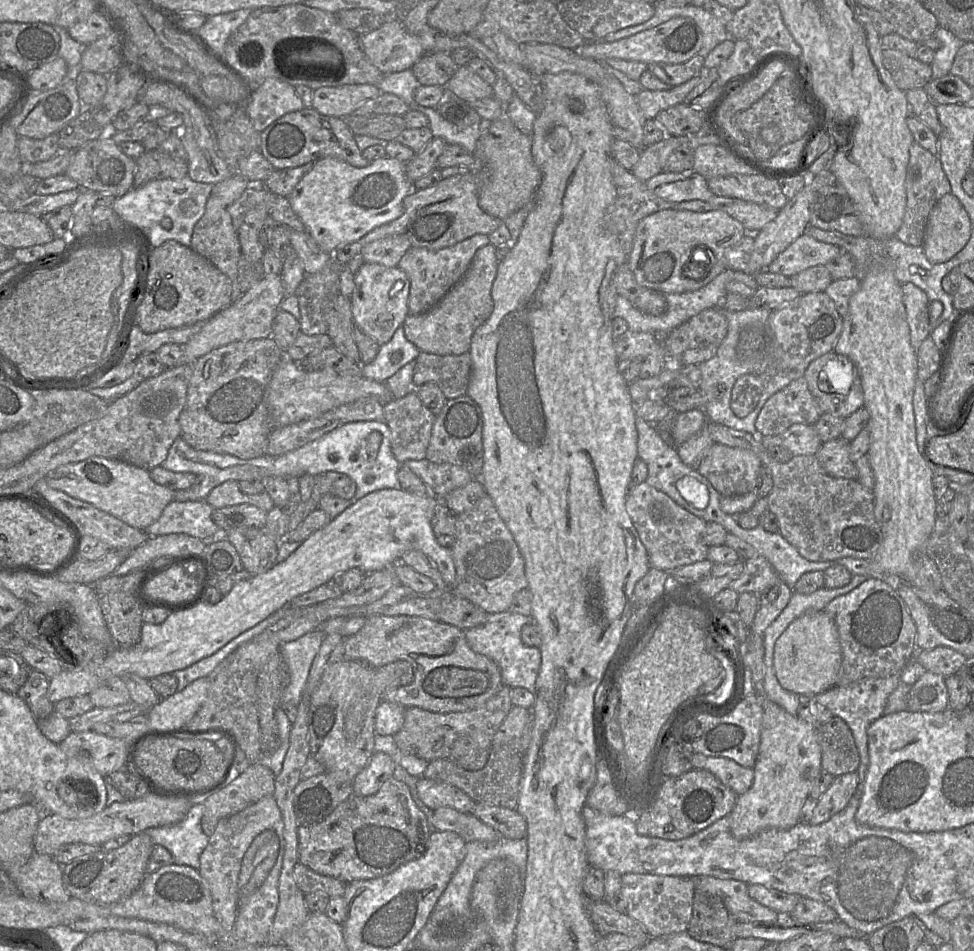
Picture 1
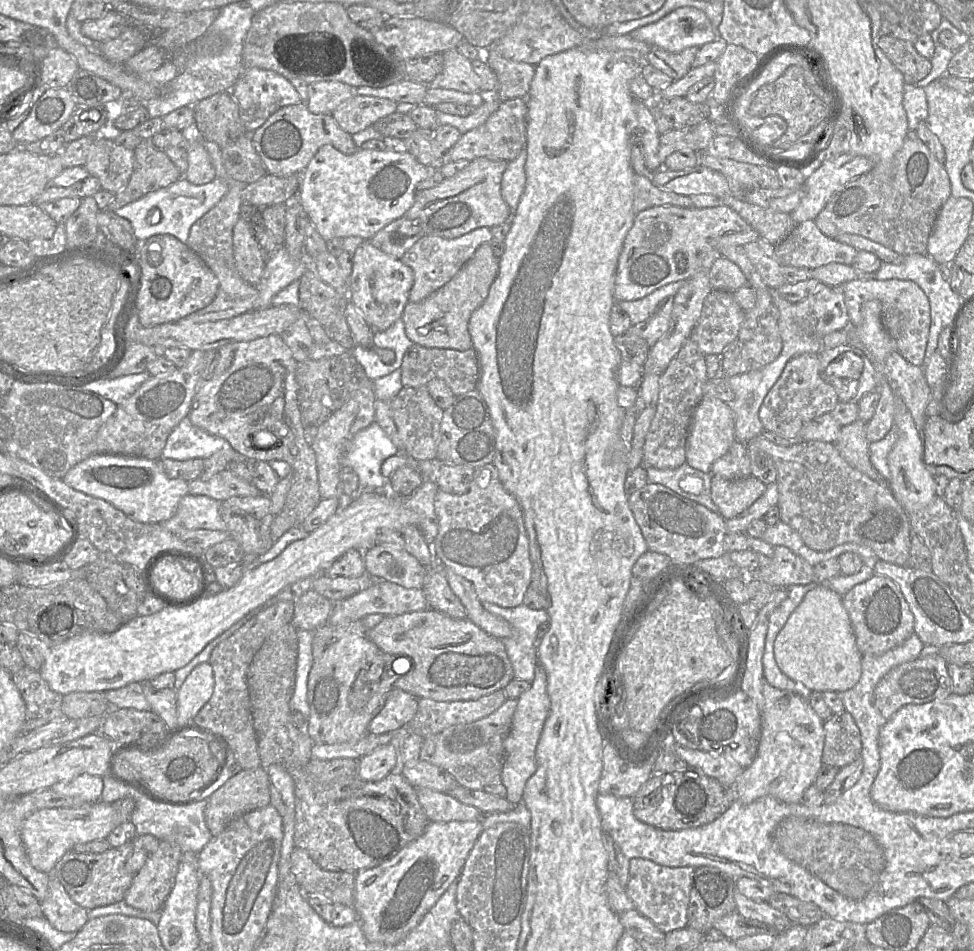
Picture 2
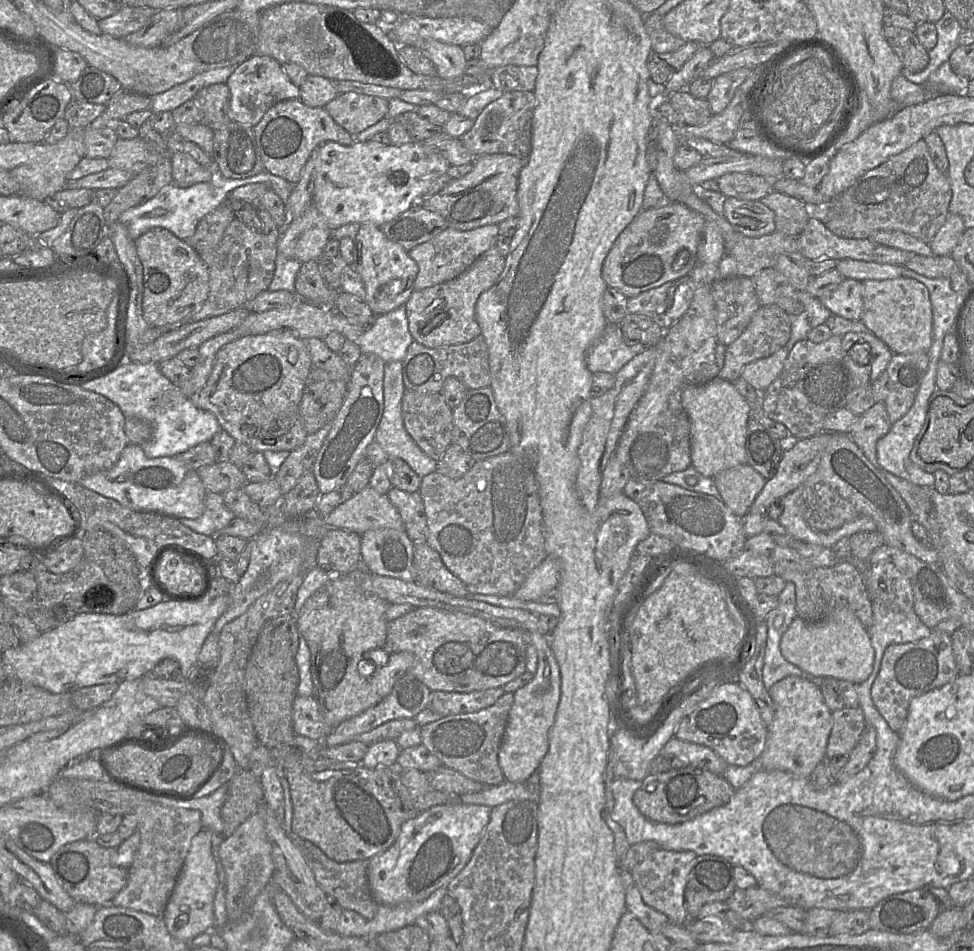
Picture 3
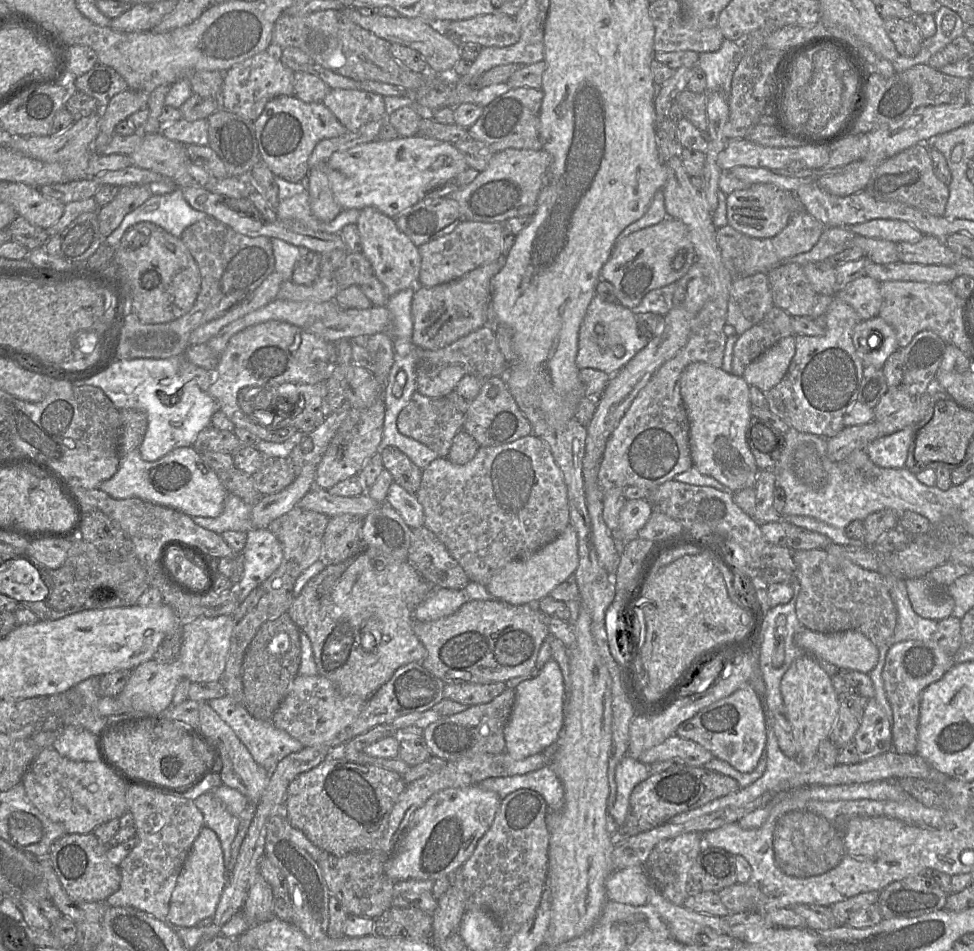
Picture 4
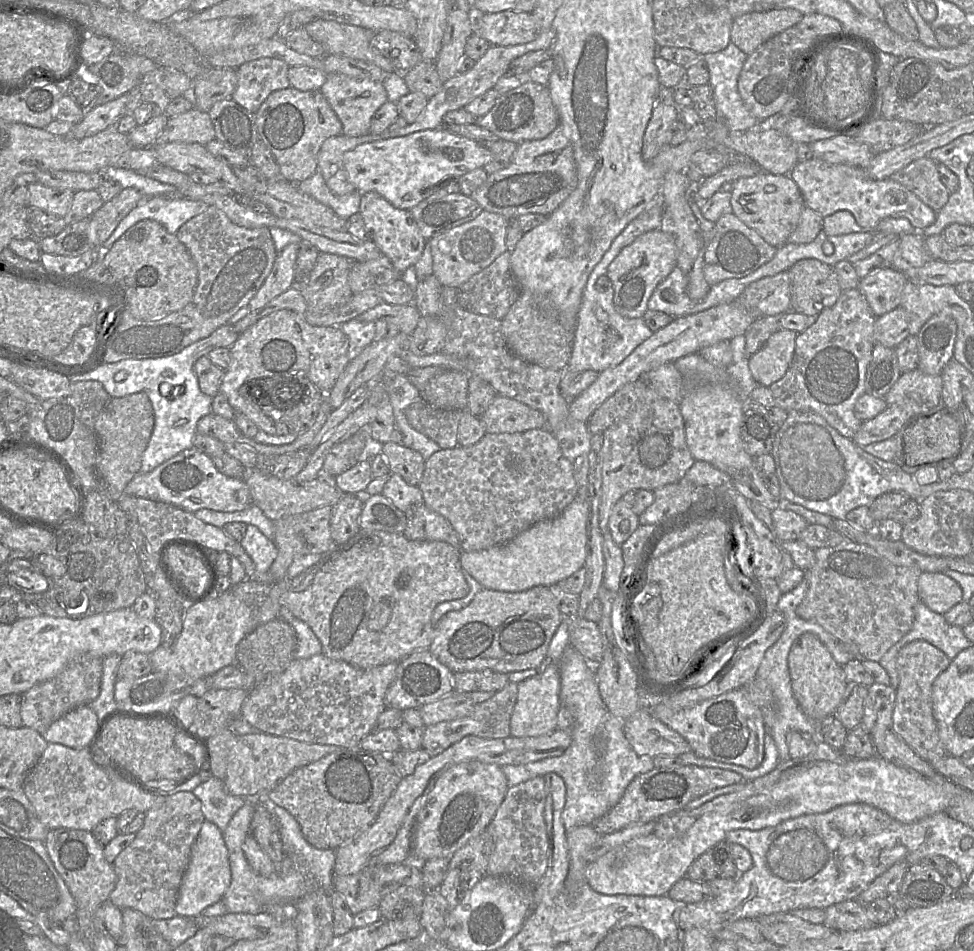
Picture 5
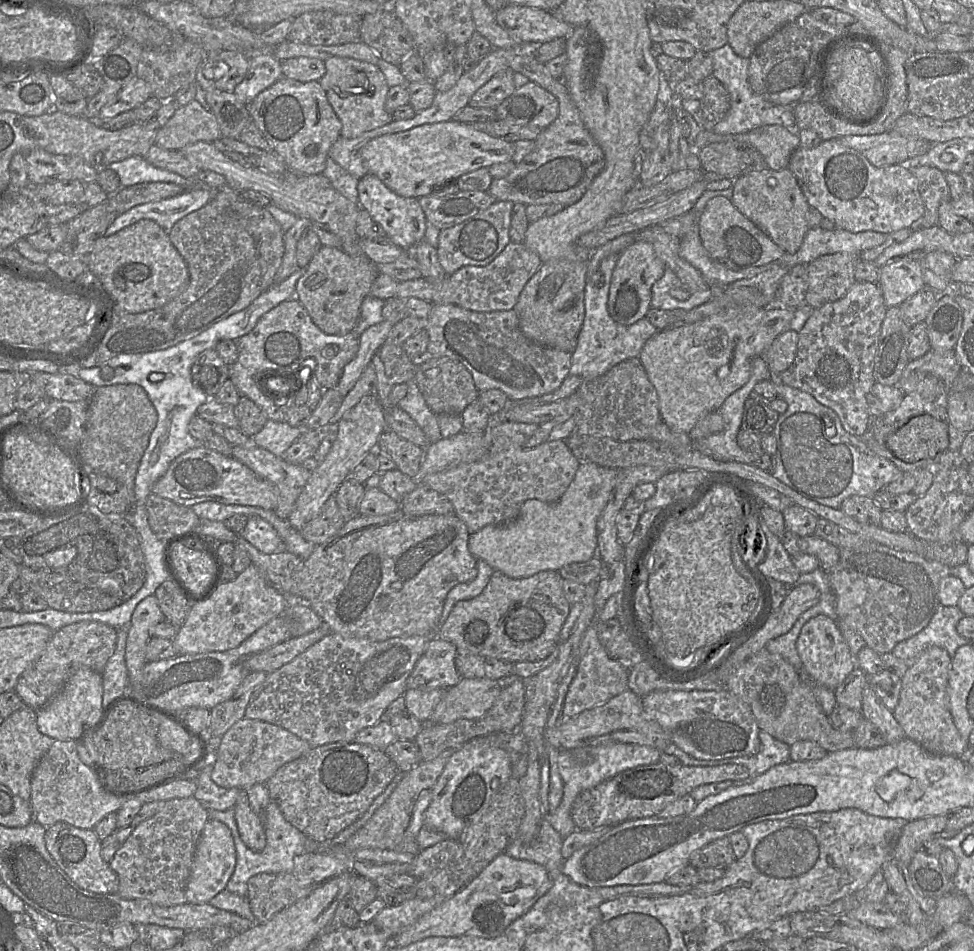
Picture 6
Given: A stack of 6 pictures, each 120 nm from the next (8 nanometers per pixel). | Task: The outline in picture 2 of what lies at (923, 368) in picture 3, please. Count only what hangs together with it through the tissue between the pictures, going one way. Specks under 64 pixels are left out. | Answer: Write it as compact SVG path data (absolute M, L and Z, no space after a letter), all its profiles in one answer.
M885 378L878 384L880 400L873 417L866 424L866 438L869 443L883 439L894 425L896 394Z

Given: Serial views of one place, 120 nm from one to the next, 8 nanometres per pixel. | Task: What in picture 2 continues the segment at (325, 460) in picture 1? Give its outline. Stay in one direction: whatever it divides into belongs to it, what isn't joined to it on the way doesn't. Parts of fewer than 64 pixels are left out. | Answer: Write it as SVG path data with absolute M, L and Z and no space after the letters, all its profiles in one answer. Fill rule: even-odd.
M185 417L168 436L160 458L184 461L206 459L215 453L221 453L228 463L249 460L234 450L227 440L195 427ZM374 421L350 440L342 459L342 467L351 467L363 491L386 491L389 480L381 474L383 462L398 454L398 448Z

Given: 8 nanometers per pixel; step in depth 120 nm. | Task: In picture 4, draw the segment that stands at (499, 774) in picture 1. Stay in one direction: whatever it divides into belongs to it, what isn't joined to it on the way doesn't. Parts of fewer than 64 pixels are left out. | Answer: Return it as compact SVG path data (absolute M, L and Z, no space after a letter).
M506 688L492 701L473 705L466 710L442 716L425 727L422 736L431 756L455 761L477 753L500 754L505 751L504 727L515 700L515 689Z

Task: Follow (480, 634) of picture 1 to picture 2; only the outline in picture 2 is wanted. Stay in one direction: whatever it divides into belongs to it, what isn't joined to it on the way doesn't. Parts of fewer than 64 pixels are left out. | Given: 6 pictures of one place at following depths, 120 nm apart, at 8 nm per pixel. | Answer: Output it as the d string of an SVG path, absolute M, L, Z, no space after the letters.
M480 602L483 607L506 620L511 628L512 635L510 637L502 638L508 658L512 664L514 679L524 680L532 683L535 677L535 668L537 664L537 650L538 650L538 632L537 629L540 625L549 622L549 615L545 609L533 610L521 604L513 608L504 608L489 602Z

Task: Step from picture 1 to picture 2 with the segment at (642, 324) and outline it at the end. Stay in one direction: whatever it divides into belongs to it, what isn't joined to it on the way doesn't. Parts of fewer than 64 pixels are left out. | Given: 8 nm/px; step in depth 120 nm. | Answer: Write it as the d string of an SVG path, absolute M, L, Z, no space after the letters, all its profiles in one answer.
M684 281L669 283L643 298L617 302L629 315L632 325L636 325L650 318L666 299L677 294L683 284Z

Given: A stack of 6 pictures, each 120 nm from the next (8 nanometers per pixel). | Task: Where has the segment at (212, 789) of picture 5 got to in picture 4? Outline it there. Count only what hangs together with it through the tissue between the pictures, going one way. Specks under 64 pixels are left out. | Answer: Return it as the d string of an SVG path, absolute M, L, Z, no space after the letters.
M212 792L201 794L194 800L194 803L203 815L204 826L213 830L219 838L226 868L227 885L230 876L227 870L230 849L240 824L240 817L231 814Z

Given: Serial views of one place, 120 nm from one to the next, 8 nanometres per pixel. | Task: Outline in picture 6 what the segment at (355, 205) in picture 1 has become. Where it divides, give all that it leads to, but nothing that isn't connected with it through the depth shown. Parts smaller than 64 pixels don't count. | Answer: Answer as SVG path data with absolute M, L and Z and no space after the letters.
M455 120L425 124L404 132L387 134L367 142L360 156L367 173L379 178L391 191L405 198L434 196L443 184L492 165L512 161L514 143L476 130Z

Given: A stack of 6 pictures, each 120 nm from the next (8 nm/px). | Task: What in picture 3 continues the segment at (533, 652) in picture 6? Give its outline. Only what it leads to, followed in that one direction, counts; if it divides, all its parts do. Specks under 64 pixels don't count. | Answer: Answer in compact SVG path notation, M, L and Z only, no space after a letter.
M424 607L388 622L385 657L392 652L411 652L415 661L409 673L424 683L431 691L472 692L503 687L526 672L528 643L518 629L500 627L491 621L461 612Z

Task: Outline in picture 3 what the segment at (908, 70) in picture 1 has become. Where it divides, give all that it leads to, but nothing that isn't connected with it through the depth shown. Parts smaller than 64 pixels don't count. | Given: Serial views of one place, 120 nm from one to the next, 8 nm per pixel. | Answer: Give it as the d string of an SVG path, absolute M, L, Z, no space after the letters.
M884 25L883 35L904 68L916 73L927 67L929 62L928 51L913 31Z

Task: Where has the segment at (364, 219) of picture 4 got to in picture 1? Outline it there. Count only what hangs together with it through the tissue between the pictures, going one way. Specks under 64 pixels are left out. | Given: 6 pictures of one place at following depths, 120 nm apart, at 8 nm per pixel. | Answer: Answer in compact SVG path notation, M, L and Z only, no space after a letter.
M363 263L354 275L354 283L350 302L355 326L379 346L389 342L409 314L410 281L407 274L398 266L385 267L375 263Z

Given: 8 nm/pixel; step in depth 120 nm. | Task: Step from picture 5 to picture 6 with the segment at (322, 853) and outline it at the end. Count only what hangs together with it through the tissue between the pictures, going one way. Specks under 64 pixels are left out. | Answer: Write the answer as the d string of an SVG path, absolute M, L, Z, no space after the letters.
M271 801L265 809L264 832L266 836L266 845L261 851L251 850L242 841L238 831L234 809L228 809L225 811L207 809L207 811L210 819L220 821L231 831L236 850L236 863L233 874L227 883L226 889L229 892L239 896L247 897L247 882L251 877L261 873L280 873L289 871L293 867L294 858L296 856L306 852L316 851L322 845L328 844L315 842L308 839L285 819L279 807Z

